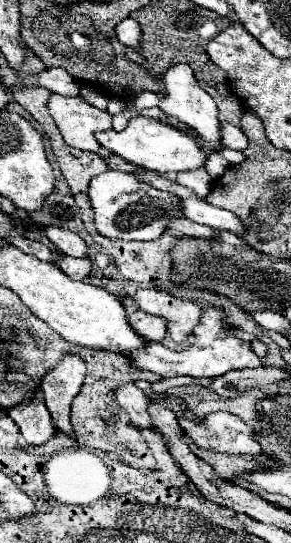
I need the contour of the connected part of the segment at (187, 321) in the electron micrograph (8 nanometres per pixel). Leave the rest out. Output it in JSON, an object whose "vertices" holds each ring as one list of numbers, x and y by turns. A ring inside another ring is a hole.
{"vertices":[[140,288,132,294,132,300,146,314,164,318,174,342,184,342,202,316,202,308,196,302,174,298,156,288]]}

